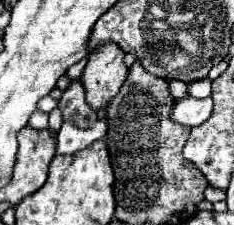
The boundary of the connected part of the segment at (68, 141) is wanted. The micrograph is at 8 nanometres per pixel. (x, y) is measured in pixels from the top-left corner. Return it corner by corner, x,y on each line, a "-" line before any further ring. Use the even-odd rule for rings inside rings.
99,119
89,129
77,129
71,121
63,121
63,127
57,135
57,153
75,153
79,149
89,147
93,141
106,136
108,126
105,120

